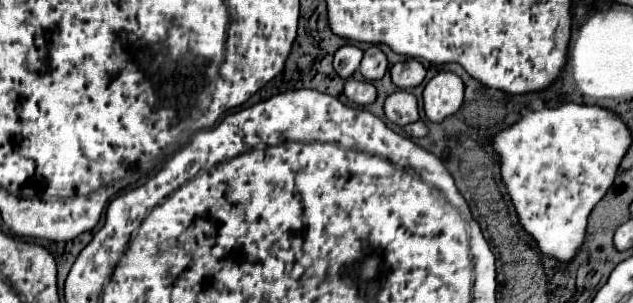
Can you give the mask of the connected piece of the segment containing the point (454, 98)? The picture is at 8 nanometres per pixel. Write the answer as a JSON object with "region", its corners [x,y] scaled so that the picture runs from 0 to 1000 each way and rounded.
{"region":[[[698,234],[670,287],[670,373],[679,399],[698,406],[717,380],[733,333],[733,274],[724,248]]]}

